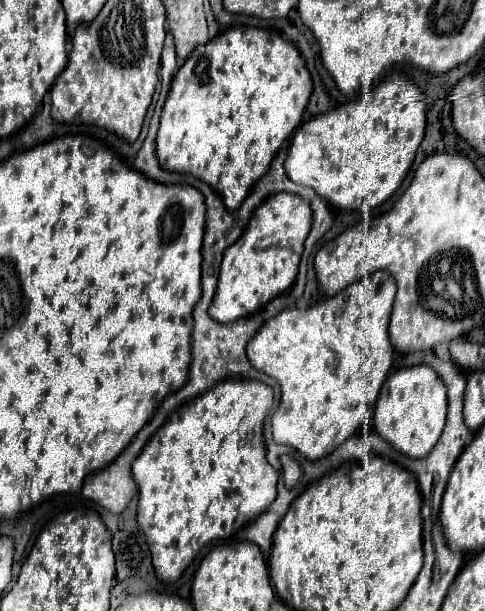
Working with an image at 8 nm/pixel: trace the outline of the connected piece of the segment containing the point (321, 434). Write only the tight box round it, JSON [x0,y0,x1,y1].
[246,272,396,460]

